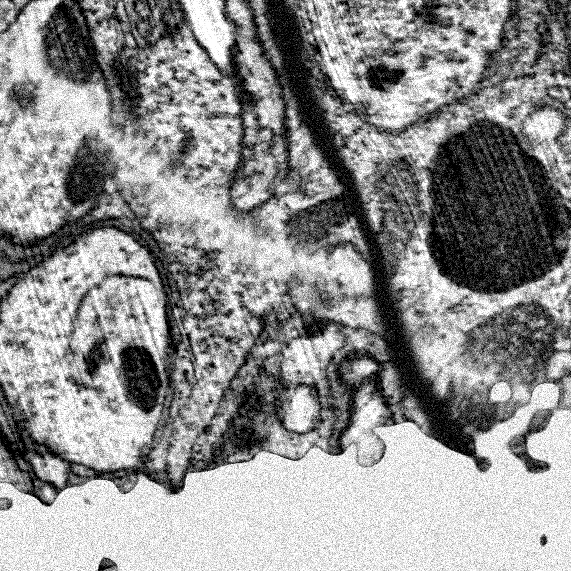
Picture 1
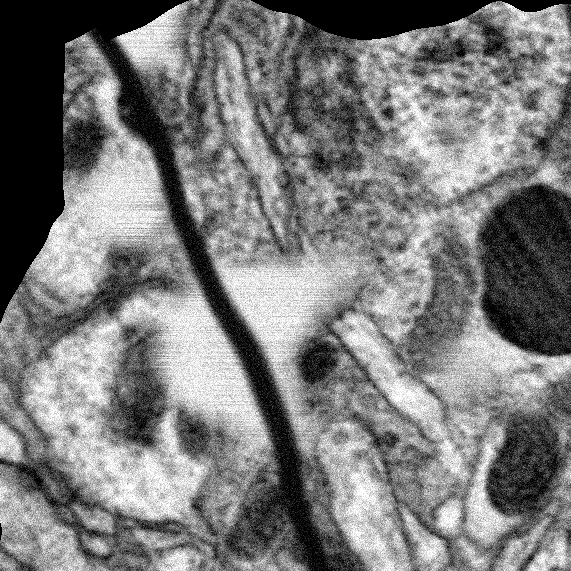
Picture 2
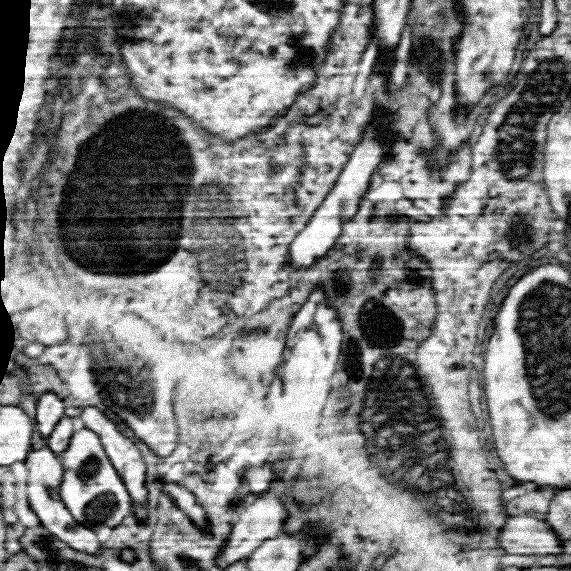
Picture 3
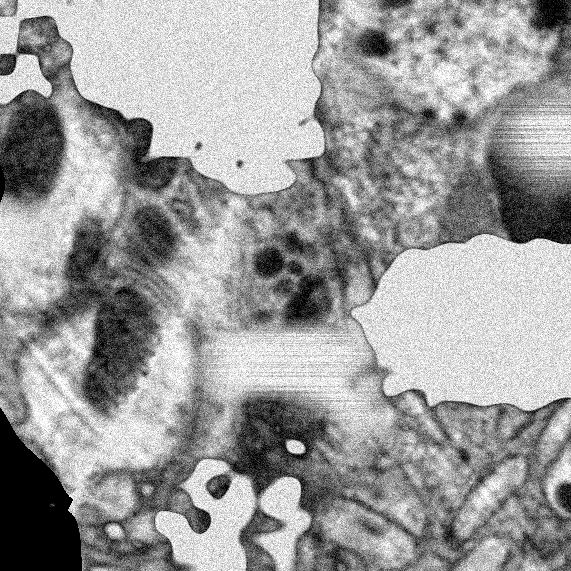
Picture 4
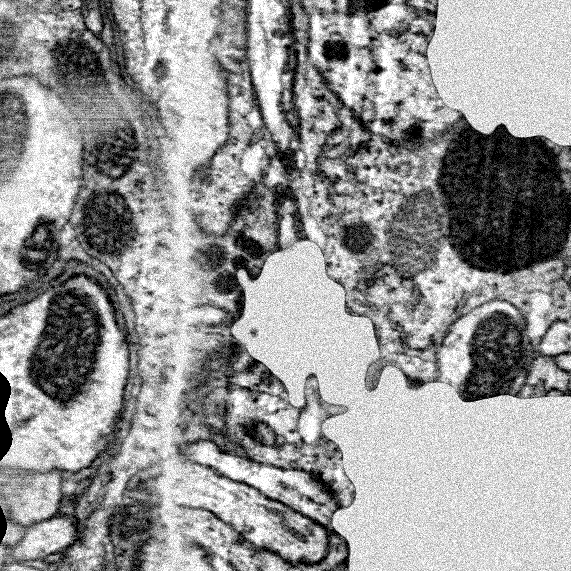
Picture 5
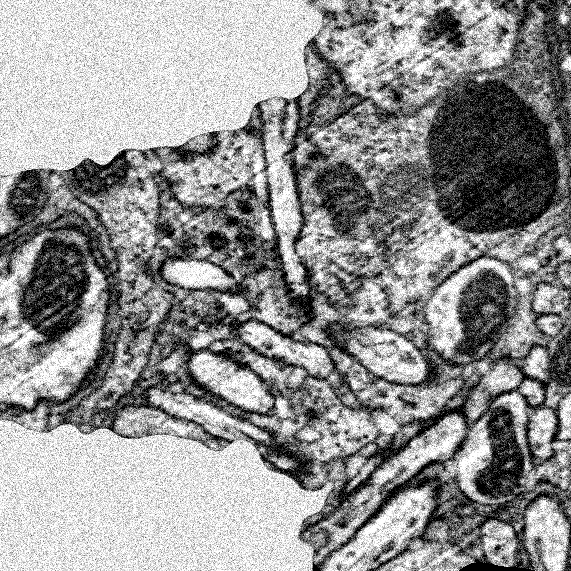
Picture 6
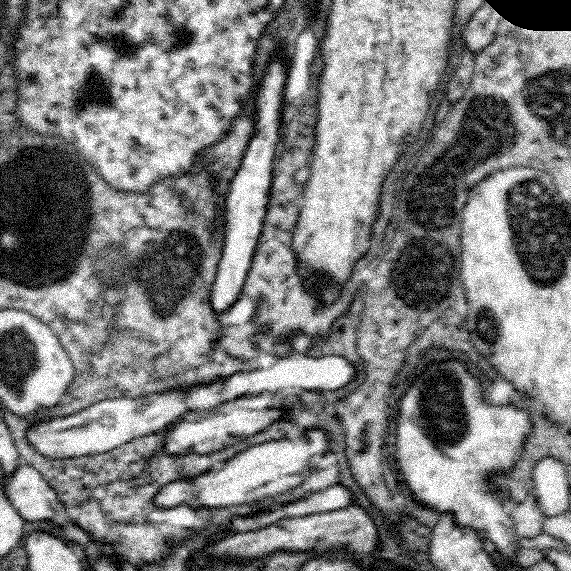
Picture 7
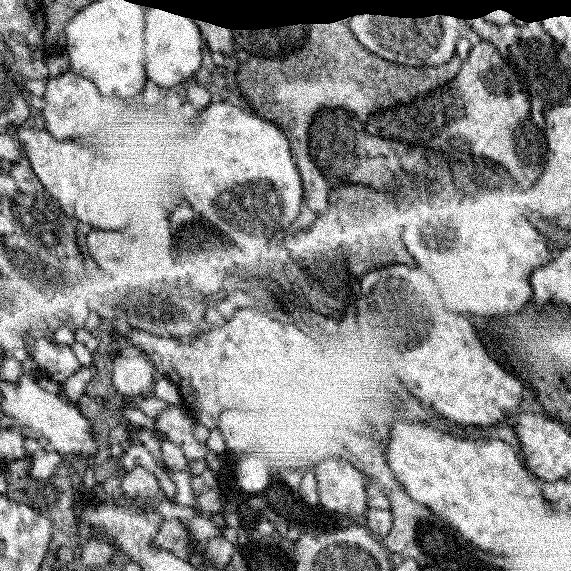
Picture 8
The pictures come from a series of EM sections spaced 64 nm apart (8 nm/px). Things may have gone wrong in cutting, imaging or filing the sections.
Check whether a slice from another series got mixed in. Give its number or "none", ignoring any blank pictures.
8

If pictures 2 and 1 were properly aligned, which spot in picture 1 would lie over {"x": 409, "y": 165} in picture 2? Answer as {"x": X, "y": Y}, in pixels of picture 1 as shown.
{"x": 339, "y": 105}

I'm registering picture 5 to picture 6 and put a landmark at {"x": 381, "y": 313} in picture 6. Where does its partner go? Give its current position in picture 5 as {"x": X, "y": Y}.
{"x": 394, "y": 352}

